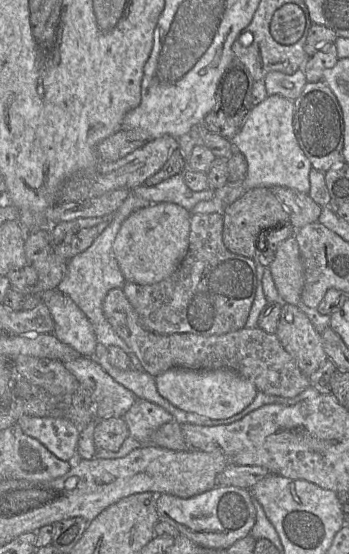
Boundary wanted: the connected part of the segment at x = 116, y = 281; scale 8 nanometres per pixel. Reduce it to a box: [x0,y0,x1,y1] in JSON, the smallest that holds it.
[57,192,151,370]

